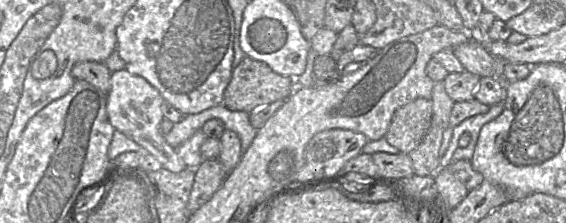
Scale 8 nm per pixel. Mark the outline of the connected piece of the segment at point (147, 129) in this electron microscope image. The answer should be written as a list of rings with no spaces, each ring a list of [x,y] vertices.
[[[126,69],[111,74],[110,90],[107,94],[107,114],[115,130],[122,132],[141,146],[144,153],[151,154],[162,167],[171,172],[181,172],[187,167],[161,133],[161,122],[164,119],[162,105],[165,102],[160,92],[144,78],[133,75]]]

